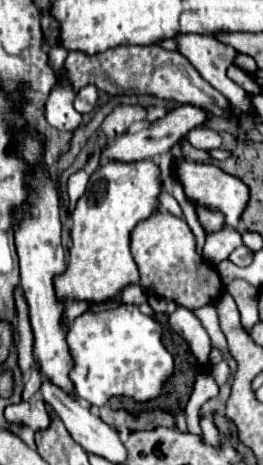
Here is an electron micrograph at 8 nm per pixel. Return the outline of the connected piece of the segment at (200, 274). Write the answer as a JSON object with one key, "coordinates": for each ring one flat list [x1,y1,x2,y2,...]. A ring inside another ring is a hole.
{"coordinates":[[157,211,149,219,141,221,131,233,131,253,139,267,139,285,151,295,171,299,187,309,215,305,223,295,223,283,217,271,201,261,195,235,185,219]]}

